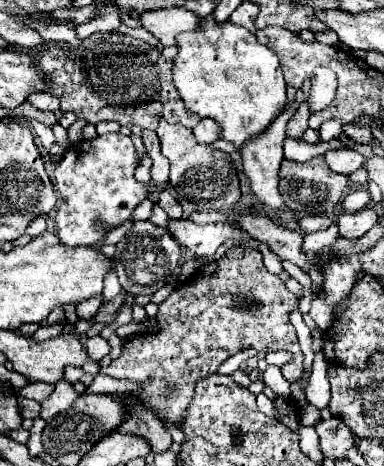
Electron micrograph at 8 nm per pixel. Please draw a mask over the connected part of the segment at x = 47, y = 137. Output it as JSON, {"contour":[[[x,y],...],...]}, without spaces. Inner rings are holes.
{"contour":[[[22,120],[22,122],[26,122],[26,124],[34,130],[34,134],[38,136],[38,140],[40,140],[42,146],[49,150],[50,146],[52,146],[52,142],[56,140],[54,134],[52,134],[52,130],[46,128],[46,126],[44,126],[42,122],[38,122],[38,120]]]}

